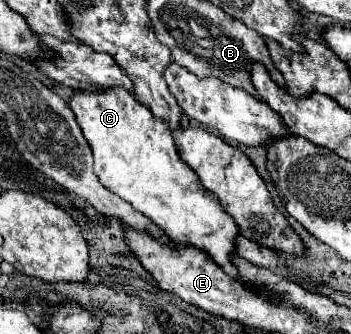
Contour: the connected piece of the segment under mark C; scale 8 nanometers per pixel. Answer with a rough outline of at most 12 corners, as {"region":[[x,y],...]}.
{"region":[[125,89],[69,105],[101,183],[229,277],[239,229]]}

